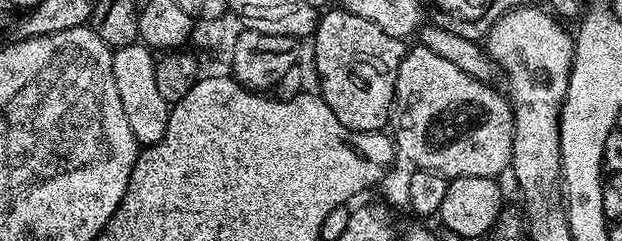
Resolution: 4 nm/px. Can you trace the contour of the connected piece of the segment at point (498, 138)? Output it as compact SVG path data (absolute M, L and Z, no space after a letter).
M414 45L399 64L395 92L397 97L391 115L391 137L396 149L414 167L432 170L448 180L463 176L497 178L510 169L513 161L515 119L510 99L492 90L489 82L472 78L450 60L437 56L423 45Z

